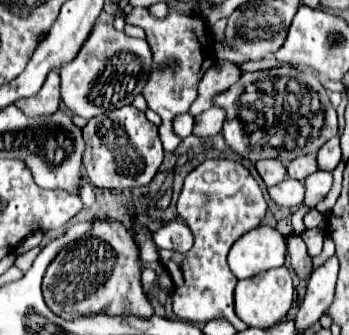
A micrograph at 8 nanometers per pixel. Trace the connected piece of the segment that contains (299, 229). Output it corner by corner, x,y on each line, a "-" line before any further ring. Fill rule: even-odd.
303,204
298,209
298,211
296,211
295,213
291,215
291,223
292,223
293,230
291,231
290,234
299,235
306,229
305,225
303,224
303,217
309,211
310,211
310,208

